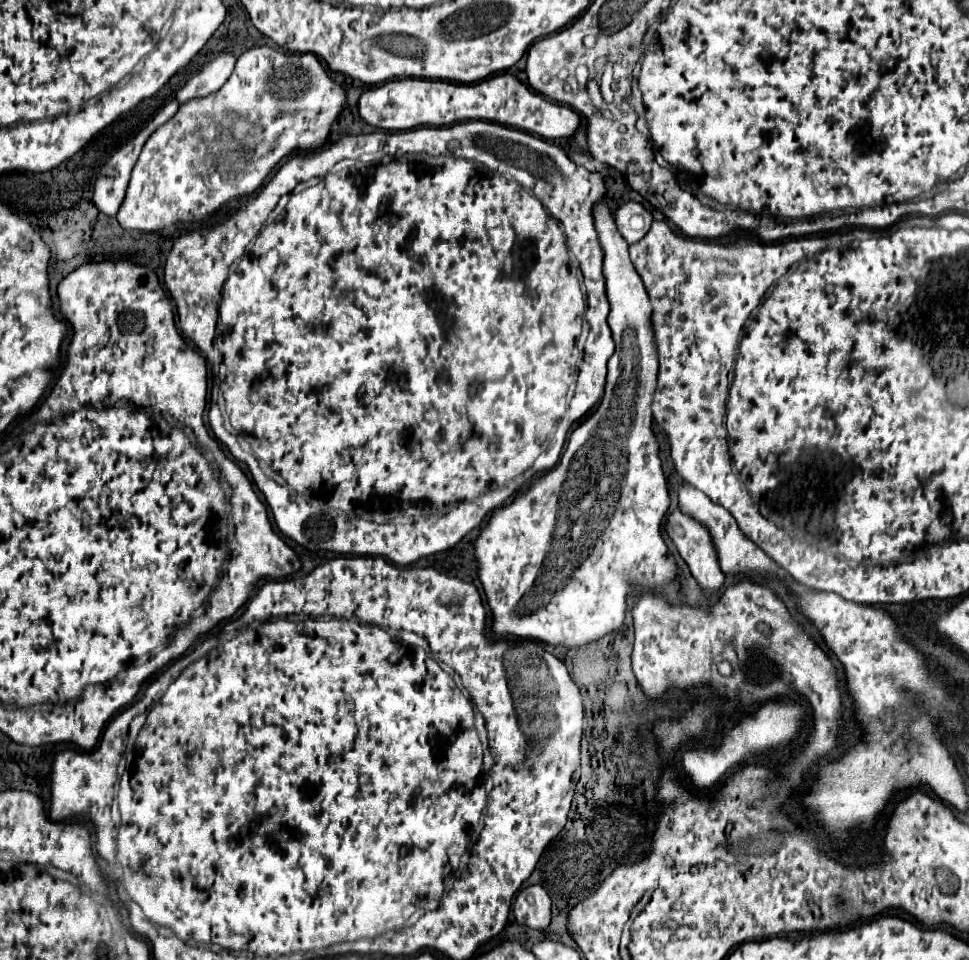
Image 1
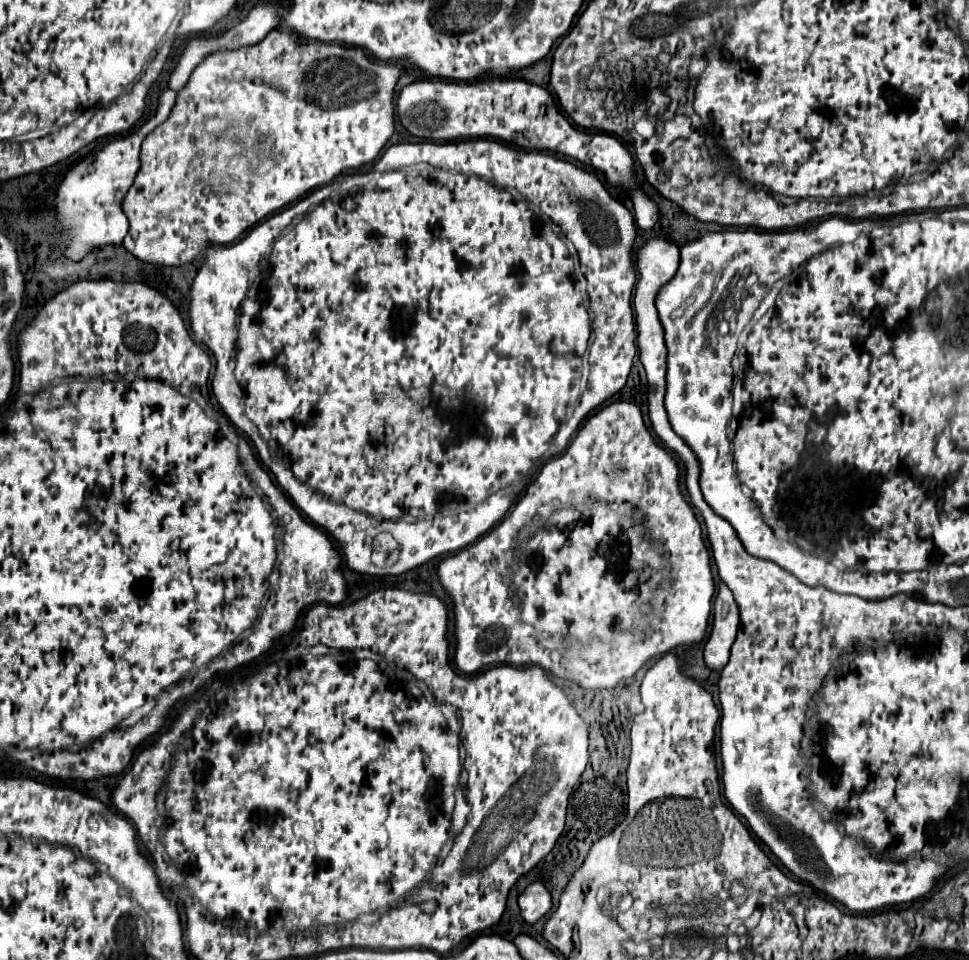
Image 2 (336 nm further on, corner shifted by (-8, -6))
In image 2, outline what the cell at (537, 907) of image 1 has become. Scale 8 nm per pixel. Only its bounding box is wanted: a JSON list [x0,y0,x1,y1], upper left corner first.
[518,881,552,923]

